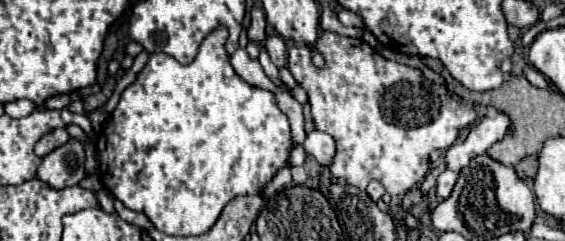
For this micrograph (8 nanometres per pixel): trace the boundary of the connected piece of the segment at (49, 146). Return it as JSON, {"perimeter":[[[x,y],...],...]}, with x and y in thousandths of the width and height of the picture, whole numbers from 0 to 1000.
{"perimeter":[[[97,535],[97,544],[90,544],[87,560],[80,560],[80,568],[69,577],[69,593],[65,593],[65,610],[62,610],[62,643],[65,643],[65,651],[80,651],[80,643],[87,643],[90,627],[97,627],[101,610],[115,602],[119,585],[122,585],[122,552],[119,552],[115,535]]]}

